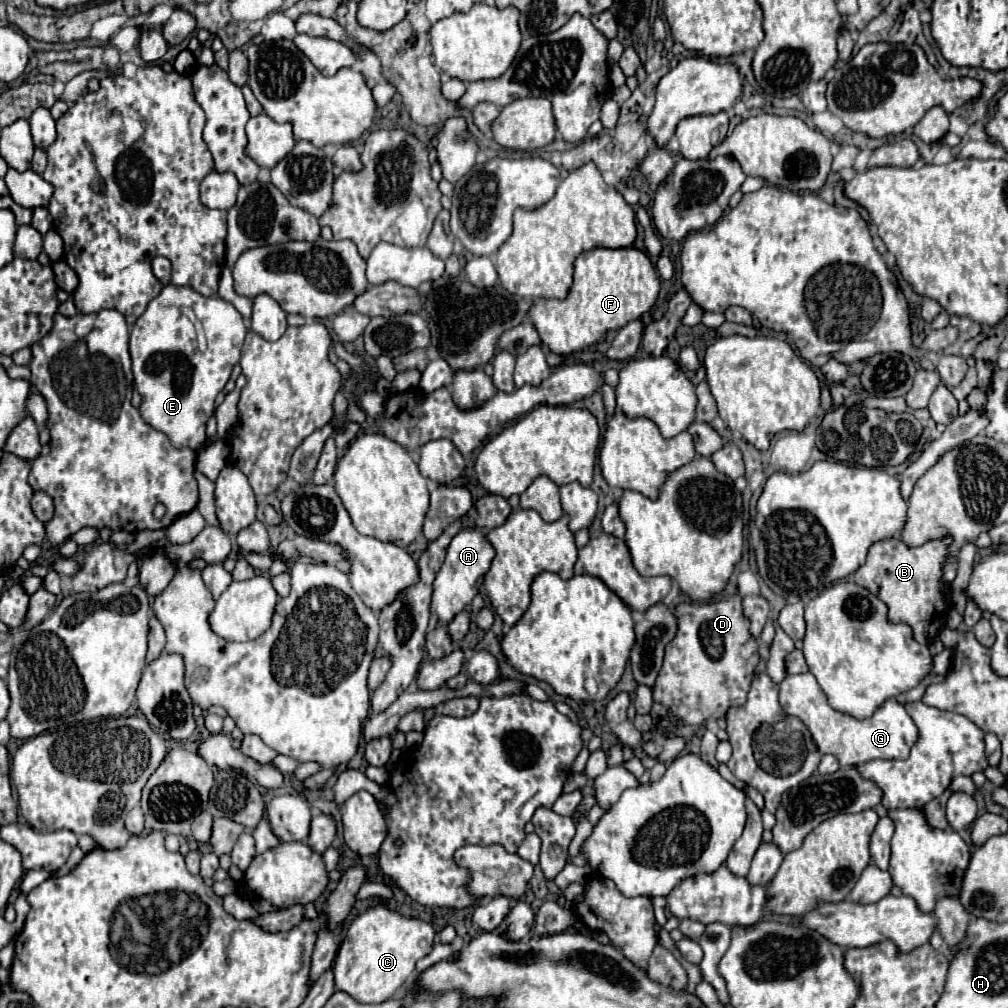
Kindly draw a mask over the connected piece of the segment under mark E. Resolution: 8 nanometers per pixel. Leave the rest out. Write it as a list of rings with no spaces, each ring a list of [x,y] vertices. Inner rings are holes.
[[[166,285],[166,287],[162,289],[162,293],[148,303],[148,309],[138,317],[138,321],[134,323],[134,327],[132,327],[132,331],[130,331],[132,373],[134,373],[136,389],[138,389],[138,393],[142,395],[142,405],[140,405],[140,415],[142,415],[142,419],[144,419],[148,425],[152,425],[154,429],[166,433],[174,447],[190,447],[190,449],[194,449],[194,451],[200,451],[200,449],[206,445],[206,421],[208,421],[210,415],[214,413],[214,399],[216,399],[216,395],[224,389],[224,385],[228,383],[230,373],[232,373],[232,367],[234,367],[234,365],[238,363],[238,359],[240,359],[240,349],[242,349],[242,343],[244,343],[246,333],[248,333],[248,329],[246,329],[244,317],[242,317],[228,301],[222,301],[220,297],[204,297],[204,295],[200,295],[198,291],[194,291],[194,289],[190,289],[190,287]],[[190,317],[202,317],[202,347],[198,345],[198,329],[196,329],[196,325],[194,325],[194,321],[192,321]]]

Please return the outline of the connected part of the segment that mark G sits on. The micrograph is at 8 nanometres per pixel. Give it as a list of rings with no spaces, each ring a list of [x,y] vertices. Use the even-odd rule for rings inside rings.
[[[810,671],[802,675],[788,675],[780,683],[780,705],[788,715],[798,717],[808,727],[822,755],[830,753],[838,757],[840,765],[848,767],[862,765],[872,759],[902,759],[910,753],[912,745],[918,739],[918,729],[902,703],[890,699],[872,717],[854,719],[830,707],[826,693],[822,691],[822,687]]]

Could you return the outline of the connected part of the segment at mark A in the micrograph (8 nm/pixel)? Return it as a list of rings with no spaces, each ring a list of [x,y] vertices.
[[[462,529],[448,545],[446,559],[436,573],[434,579],[434,591],[432,591],[432,601],[430,601],[430,613],[438,617],[440,625],[448,625],[466,605],[472,603],[474,595],[478,593],[484,573],[490,567],[490,561],[494,557],[494,549],[490,543],[484,539],[484,535],[478,529]]]

